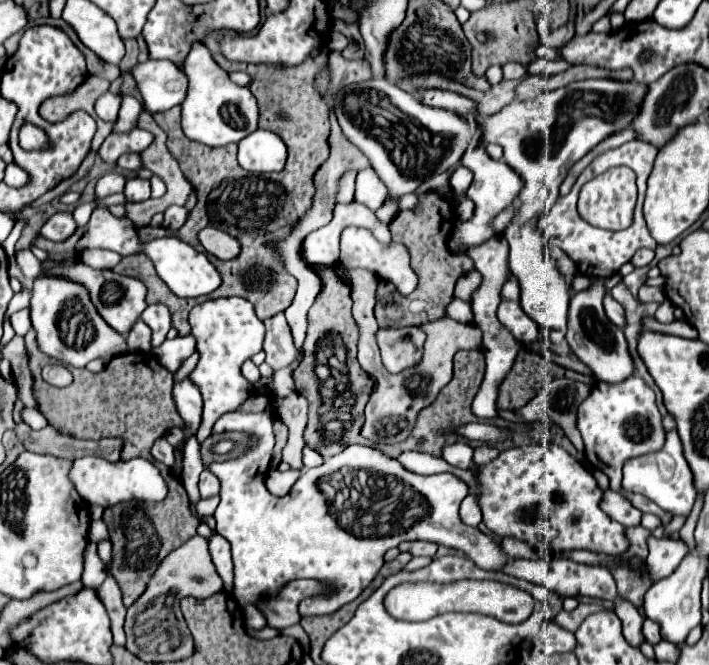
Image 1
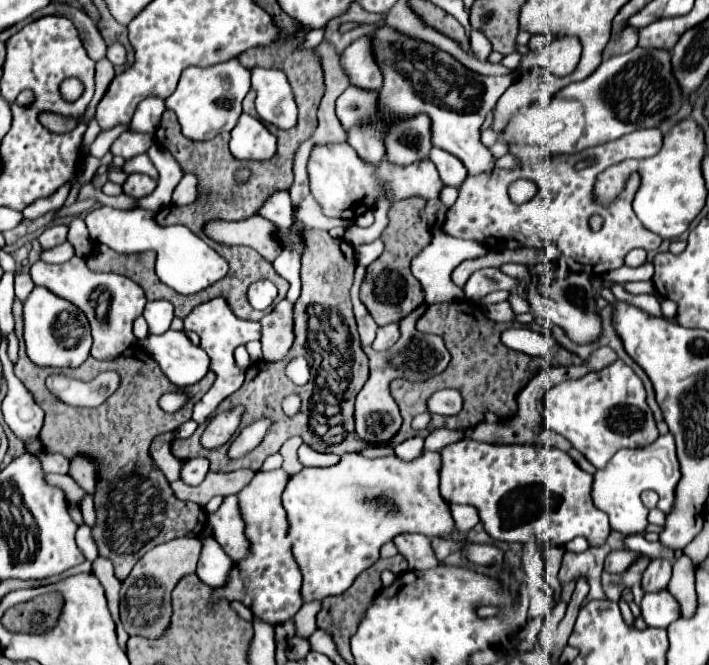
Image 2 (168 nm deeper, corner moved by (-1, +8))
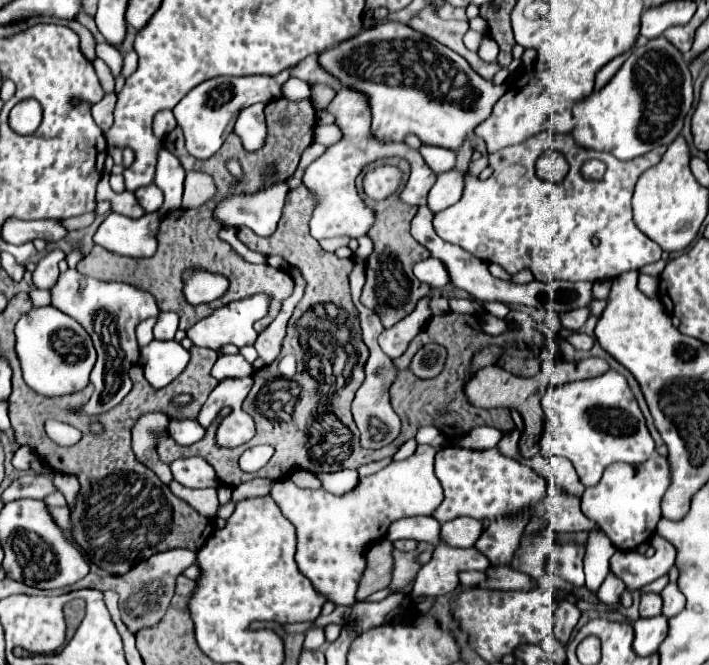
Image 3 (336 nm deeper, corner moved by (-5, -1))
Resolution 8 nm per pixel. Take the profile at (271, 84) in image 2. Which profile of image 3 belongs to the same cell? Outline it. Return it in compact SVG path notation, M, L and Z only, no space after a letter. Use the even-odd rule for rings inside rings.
M291 77L287 83L283 83L283 97L285 99L305 99L311 95L309 85L297 77Z

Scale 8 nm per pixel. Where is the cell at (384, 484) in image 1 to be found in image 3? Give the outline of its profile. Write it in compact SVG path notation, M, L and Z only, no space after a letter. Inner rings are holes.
M419 445L409 459L393 461L385 469L361 477L355 489L345 495L333 495L325 489L301 489L289 477L275 481L273 497L297 529L299 571L319 595L335 605L351 607L359 579L367 567L367 547L381 541L397 519L413 515L433 517L443 501L441 483L433 473L435 453L433 447Z

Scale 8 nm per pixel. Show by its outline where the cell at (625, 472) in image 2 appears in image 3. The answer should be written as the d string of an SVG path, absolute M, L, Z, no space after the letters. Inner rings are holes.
M655 453L653 457L649 457L645 463L613 463L611 467L607 467L607 471L603 473L601 481L595 487L587 487L583 497L581 497L581 511L595 521L611 539L611 543L621 549L621 551L631 551L641 543L647 543L653 537L655 525L661 519L661 499L667 493L667 487L671 485L671 467L667 463L665 455Z

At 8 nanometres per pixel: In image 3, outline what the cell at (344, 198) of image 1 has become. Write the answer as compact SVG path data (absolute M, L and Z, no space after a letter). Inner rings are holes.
M341 87L341 91L337 93L337 97L333 99L333 103L329 105L327 111L337 117L337 125L343 129L343 139L337 145L327 147L327 151L319 159L315 159L305 169L305 175L303 175L303 185L315 197L315 209L313 209L313 217L311 217L311 235L315 239L339 237L339 235L357 239L371 229L371 225L375 223L375 211L363 203L361 195L357 193L355 179L363 171L365 165L385 159L385 157L401 157L401 159L409 161L409 165L411 165L411 175L409 175L405 189L399 195L399 201L417 205L417 207L427 205L427 195L429 195L431 187L435 185L437 175L431 171L431 167L427 167L427 163L423 163L423 157L419 155L419 151L407 147L405 143L383 145L381 141L377 141L371 135L371 131L369 131L371 111L367 105L367 95L359 95L359 91Z

